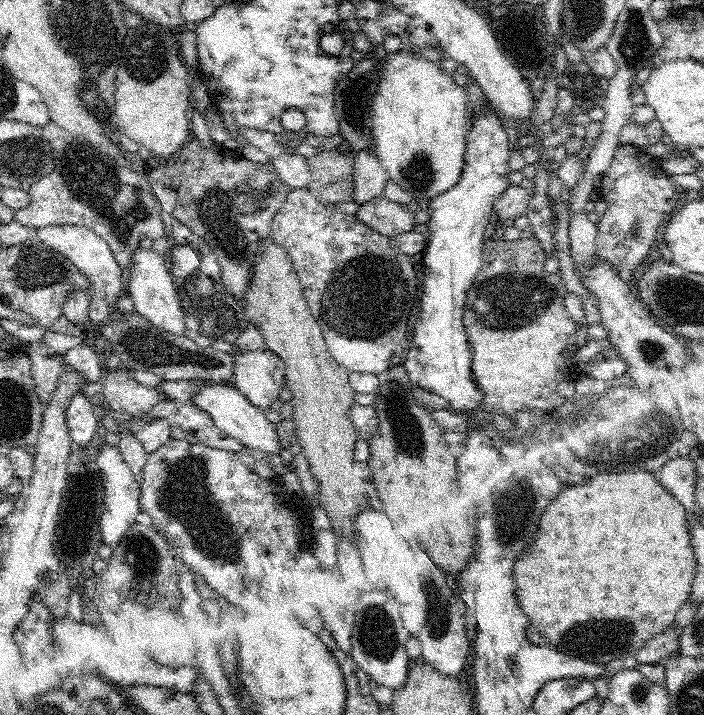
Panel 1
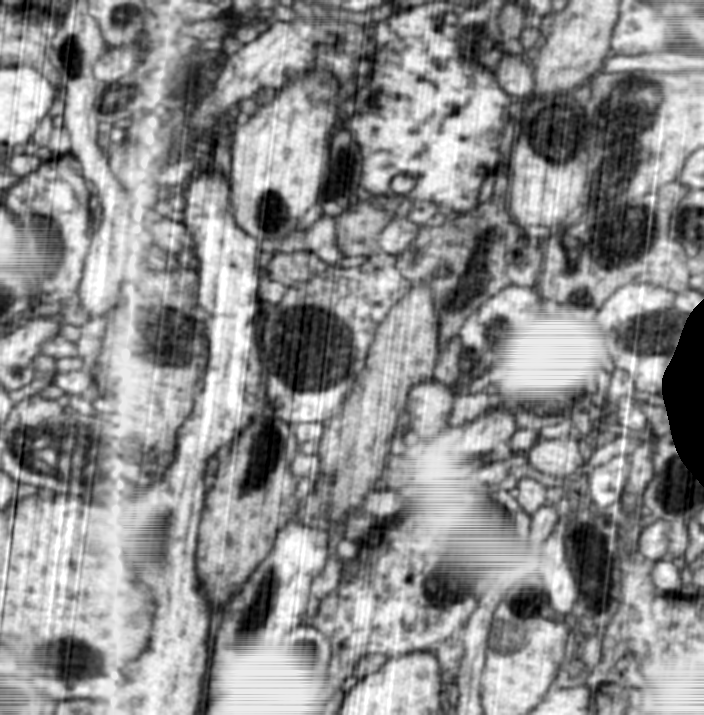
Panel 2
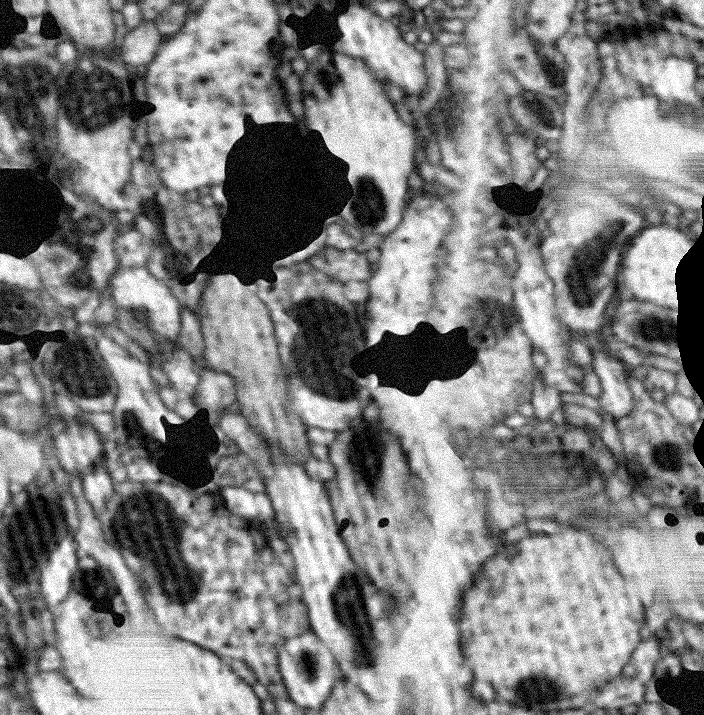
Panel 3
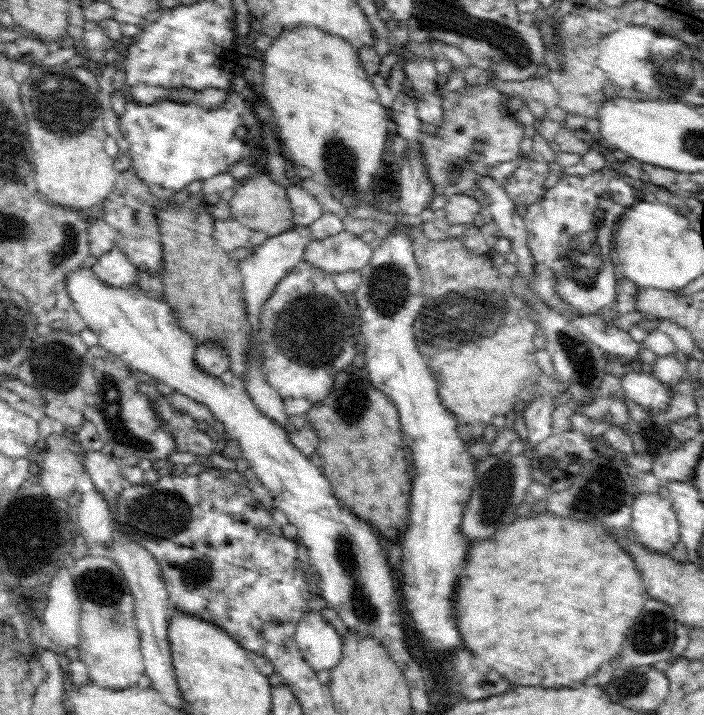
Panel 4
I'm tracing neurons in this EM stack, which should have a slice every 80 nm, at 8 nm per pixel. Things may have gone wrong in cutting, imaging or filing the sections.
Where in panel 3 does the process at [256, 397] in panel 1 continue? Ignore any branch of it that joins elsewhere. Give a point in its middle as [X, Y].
[217, 391]

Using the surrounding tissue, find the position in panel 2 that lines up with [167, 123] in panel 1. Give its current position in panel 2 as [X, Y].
[528, 201]

